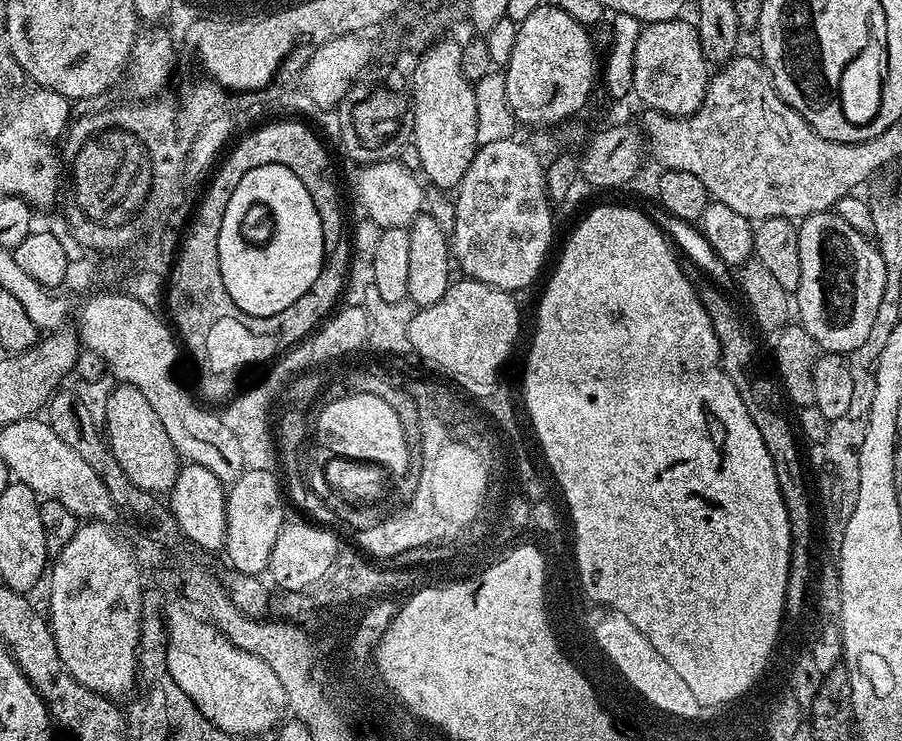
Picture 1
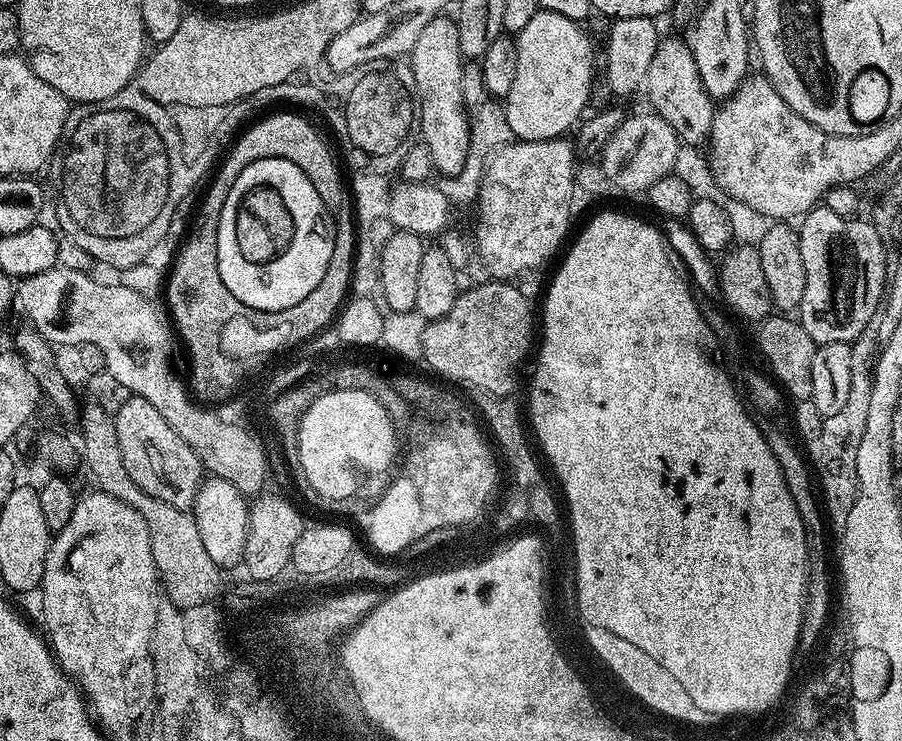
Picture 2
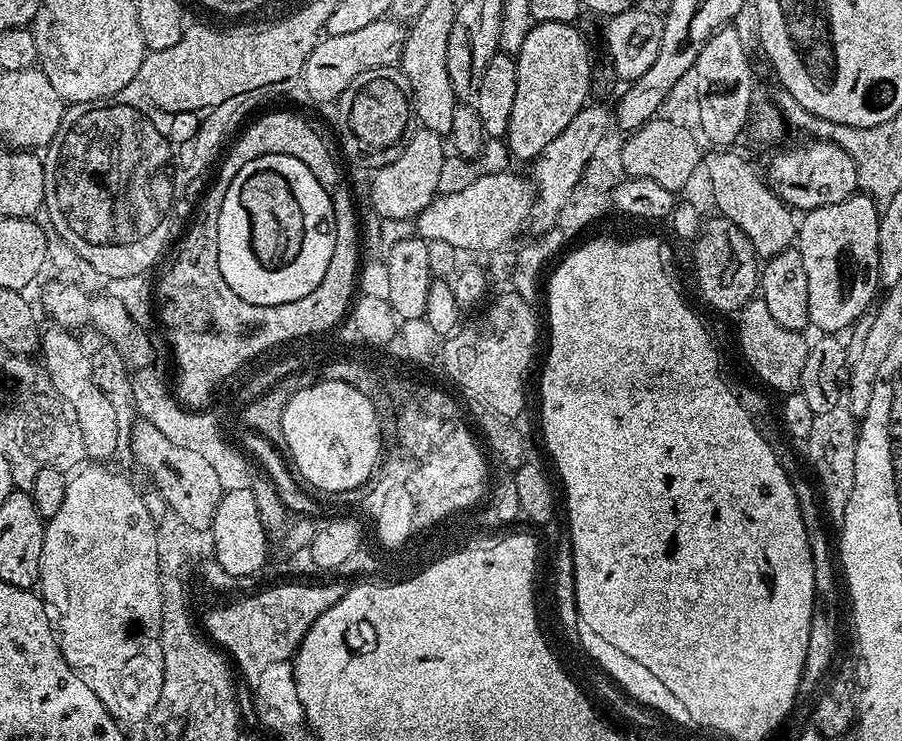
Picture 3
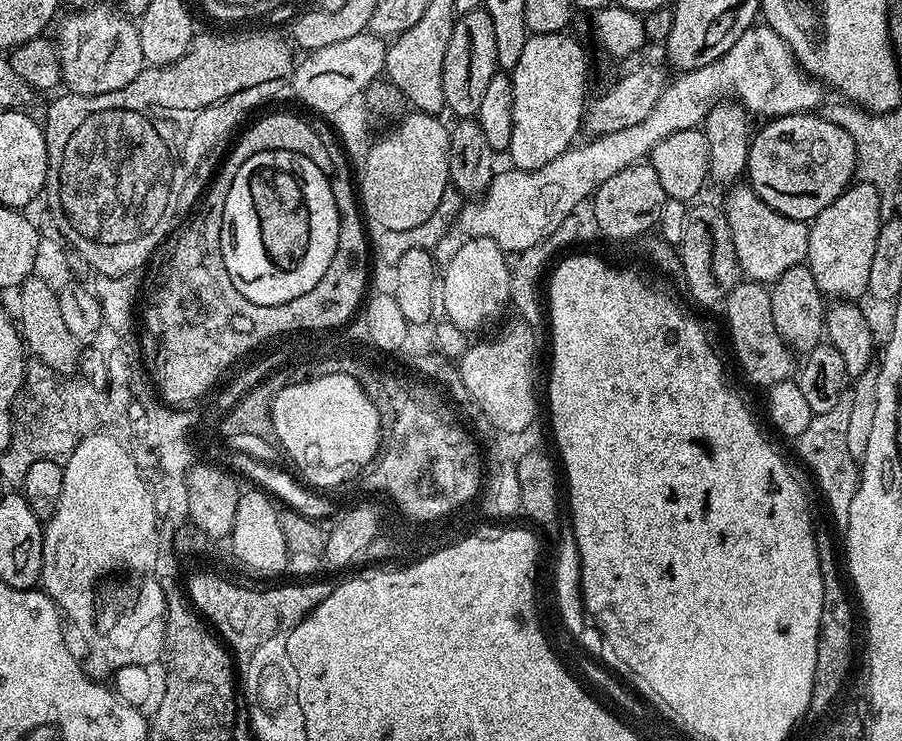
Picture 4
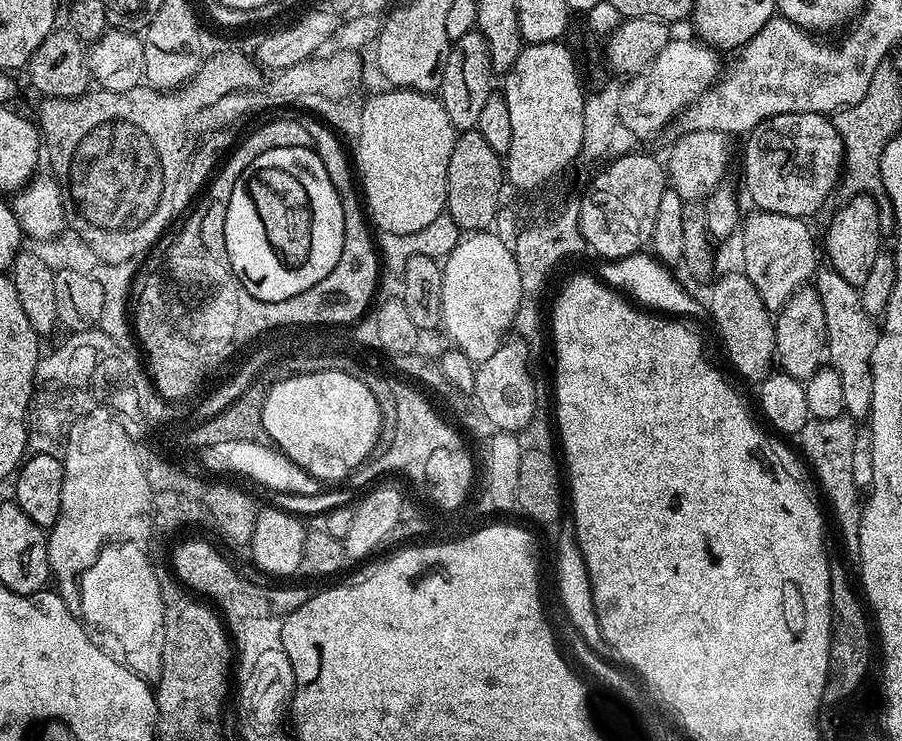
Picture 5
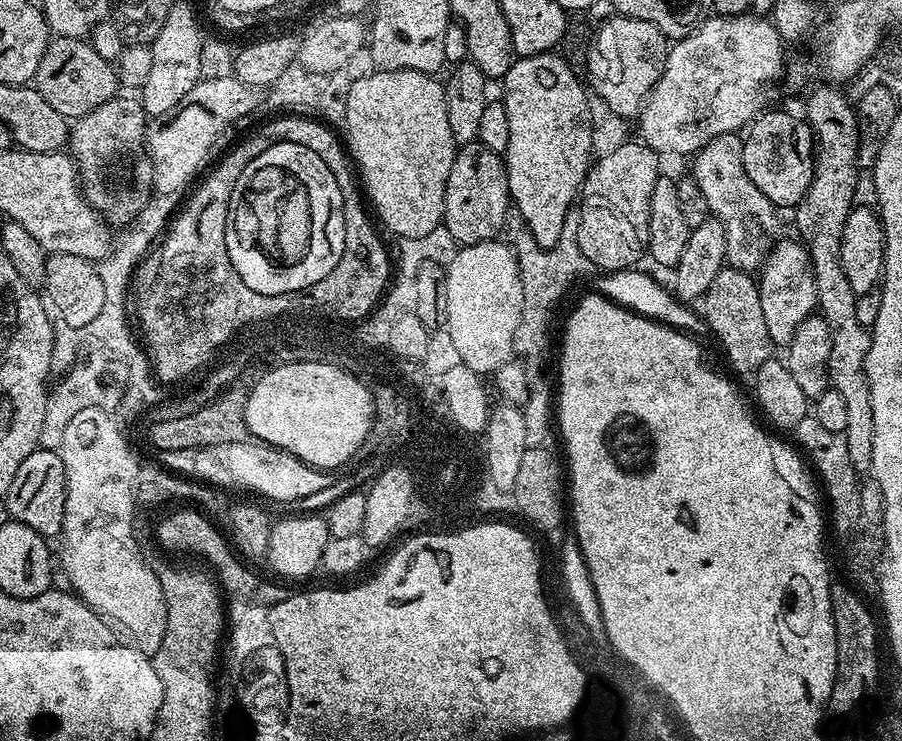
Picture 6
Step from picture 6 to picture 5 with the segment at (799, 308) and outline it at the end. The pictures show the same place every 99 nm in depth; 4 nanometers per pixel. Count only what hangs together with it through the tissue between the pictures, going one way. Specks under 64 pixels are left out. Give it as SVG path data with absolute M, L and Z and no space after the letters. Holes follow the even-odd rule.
M753 211L753 216L743 221L744 265L742 271L754 282L754 290L762 298L769 312L775 314L784 307L791 296L805 287L818 271L818 240L812 237L805 221L798 216Z

